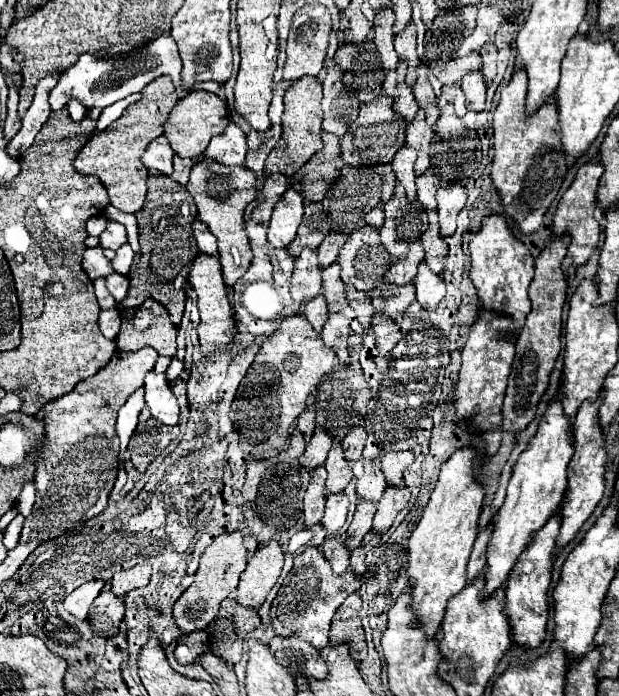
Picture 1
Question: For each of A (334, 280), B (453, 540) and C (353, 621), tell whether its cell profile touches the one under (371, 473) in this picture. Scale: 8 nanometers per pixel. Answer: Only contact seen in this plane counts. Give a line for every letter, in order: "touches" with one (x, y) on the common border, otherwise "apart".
A: apart
B: apart
C: apart

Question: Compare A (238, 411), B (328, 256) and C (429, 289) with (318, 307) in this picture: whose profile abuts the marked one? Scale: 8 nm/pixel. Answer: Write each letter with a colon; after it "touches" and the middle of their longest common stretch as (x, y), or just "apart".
A: touches (310, 323)
B: apart
C: apart

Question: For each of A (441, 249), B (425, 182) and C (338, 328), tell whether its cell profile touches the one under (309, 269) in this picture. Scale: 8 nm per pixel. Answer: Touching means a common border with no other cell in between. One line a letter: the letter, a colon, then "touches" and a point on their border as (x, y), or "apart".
A: apart
B: apart
C: apart

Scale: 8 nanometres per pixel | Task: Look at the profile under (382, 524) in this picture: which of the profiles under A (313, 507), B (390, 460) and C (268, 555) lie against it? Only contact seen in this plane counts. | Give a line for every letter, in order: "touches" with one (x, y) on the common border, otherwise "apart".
A: apart
B: touches (394, 484)
C: apart

